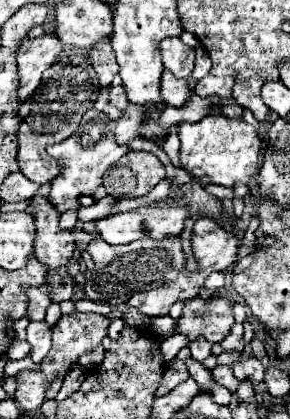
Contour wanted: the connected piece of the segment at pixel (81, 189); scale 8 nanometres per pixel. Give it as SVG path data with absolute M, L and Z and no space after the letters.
M90 109L82 117L78 129L74 129L72 137L68 137L58 145L46 147L50 157L54 157L60 165L60 175L50 183L50 197L48 197L50 203L56 205L60 213L68 209L78 209L78 199L84 195L92 195L98 189L98 185L102 185L102 175L112 165L116 165L122 155L130 151L126 145L118 145L114 141L114 125L116 123L110 121L104 113Z

